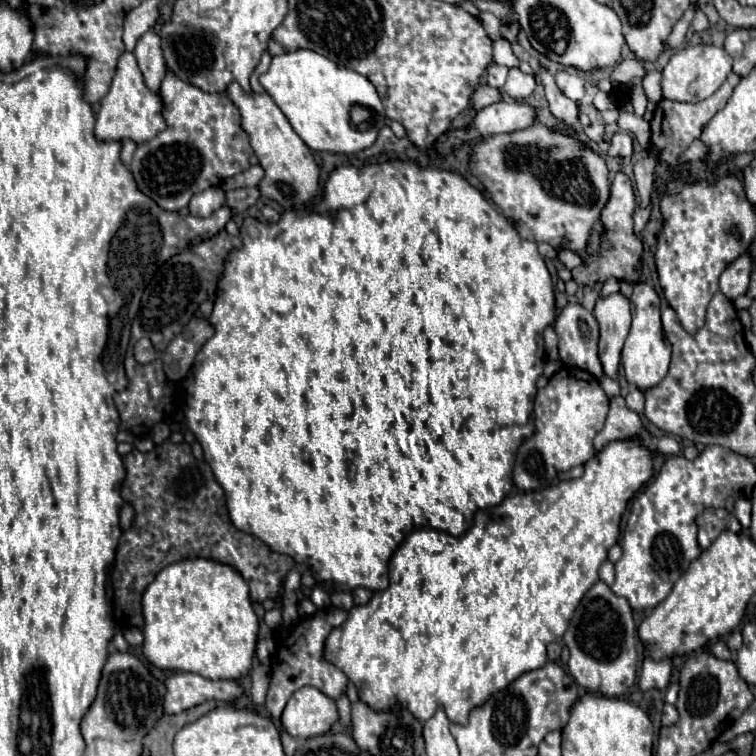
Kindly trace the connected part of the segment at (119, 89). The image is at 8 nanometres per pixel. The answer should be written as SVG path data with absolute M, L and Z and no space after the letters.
M123 51L119 61L117 61L117 69L115 69L115 77L111 83L109 93L101 99L99 103L99 111L97 111L97 123L95 123L95 135L101 141L123 141L123 139L133 139L135 143L145 143L149 139L153 139L159 131L165 129L165 119L161 115L163 109L163 101L161 95L157 91L151 91L145 85L143 73L137 65L137 59L131 51Z

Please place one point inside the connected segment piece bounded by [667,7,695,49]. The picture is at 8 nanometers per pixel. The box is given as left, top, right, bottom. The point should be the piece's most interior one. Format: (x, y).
(677, 36)

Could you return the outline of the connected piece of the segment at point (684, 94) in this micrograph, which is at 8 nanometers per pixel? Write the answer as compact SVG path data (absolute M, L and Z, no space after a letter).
M705 43L687 45L685 49L673 53L673 57L663 69L663 97L673 101L687 101L687 103L703 101L723 85L723 81L731 73L731 65L733 59L725 53L725 49Z

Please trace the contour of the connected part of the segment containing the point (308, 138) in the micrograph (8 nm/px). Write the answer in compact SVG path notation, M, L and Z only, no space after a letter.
M309 49L275 55L269 71L259 77L259 83L313 151L363 151L375 143L379 129L385 125L383 103L369 79Z

